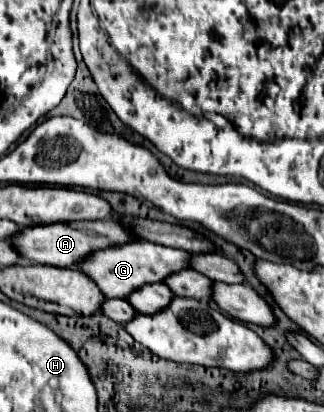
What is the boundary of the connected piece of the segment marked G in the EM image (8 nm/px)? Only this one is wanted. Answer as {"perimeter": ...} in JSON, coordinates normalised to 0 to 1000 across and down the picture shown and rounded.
{"perimeter":[[[423,585],[423,590],[398,590],[386,600],[299,609],[281,624],[269,624],[269,633],[250,633],[250,643],[238,643],[238,648],[256,663],[275,663],[287,672],[287,682],[299,682],[306,701],[336,726],[386,726],[410,706],[435,701],[441,692],[503,687],[522,667],[583,653],[590,648],[583,629],[590,629],[583,614],[571,614],[565,604],[534,604],[534,600],[509,600],[509,595],[485,595],[485,590],[460,590],[460,585]]]}

